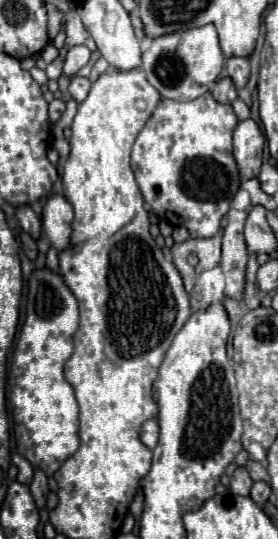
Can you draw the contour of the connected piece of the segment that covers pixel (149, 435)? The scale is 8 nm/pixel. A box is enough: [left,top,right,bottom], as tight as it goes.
[139,418,159,450]

